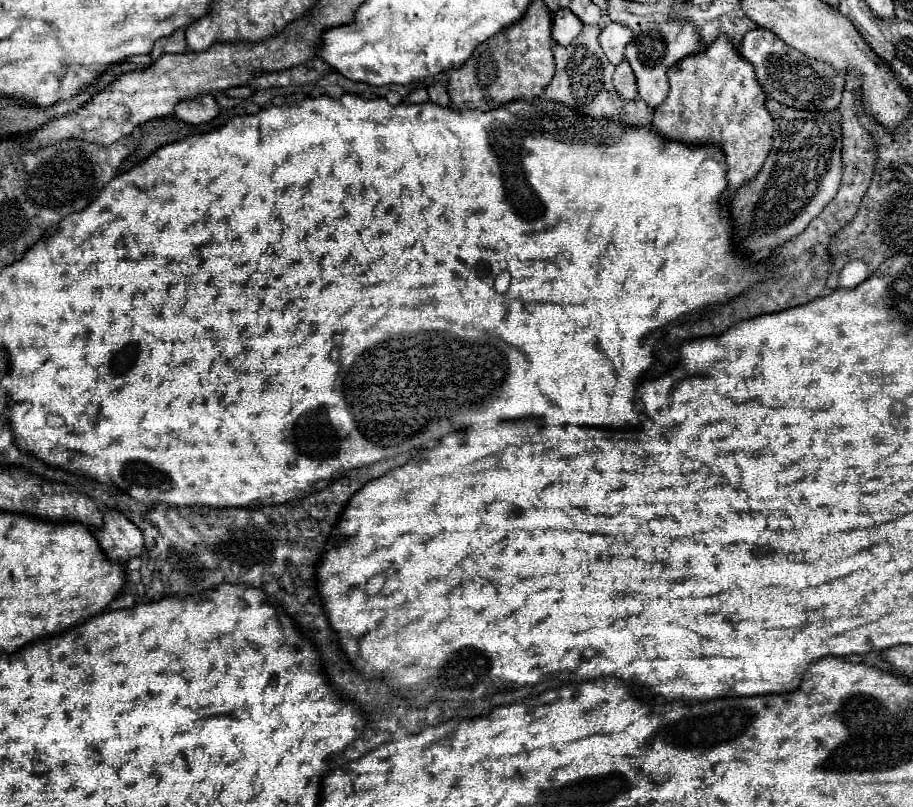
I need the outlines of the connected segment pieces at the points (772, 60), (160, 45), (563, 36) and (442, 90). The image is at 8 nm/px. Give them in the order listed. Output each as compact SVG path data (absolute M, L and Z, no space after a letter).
M752 29L744 35L740 45L740 55L754 65L756 79L764 93L782 105L800 111L832 111L838 107L844 91L844 73L834 73L826 63L804 57L800 51L784 45L768 29Z
M176 31L172 37L160 39L160 41L154 45L150 57L152 57L152 61L156 61L156 59L158 59L160 55L164 55L164 53L184 53L184 51L186 51L184 31Z
M564 9L564 11L556 11L554 15L554 29L552 29L552 39L558 43L558 45L570 45L572 39L576 39L582 31L582 23L580 19L570 11L570 9Z
M436 83L436 85L430 85L428 87L428 95L430 95L430 101L440 105L440 107L448 107L450 105L450 99L448 99L448 93L446 93L446 87L442 83Z

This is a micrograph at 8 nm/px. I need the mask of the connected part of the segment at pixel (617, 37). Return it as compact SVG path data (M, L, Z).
M606 23L606 27L602 27L598 35L598 43L612 65L618 65L624 59L628 41L632 41L632 31L618 23Z

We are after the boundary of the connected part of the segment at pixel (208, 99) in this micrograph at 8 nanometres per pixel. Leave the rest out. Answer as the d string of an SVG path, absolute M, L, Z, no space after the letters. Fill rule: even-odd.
M198 95L196 99L192 101L182 101L176 105L176 117L186 121L186 123L192 123L192 125L198 125L198 123L208 123L212 121L216 115L218 115L218 103L212 95Z

